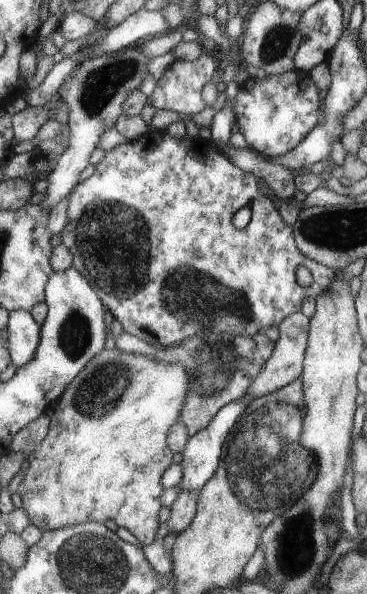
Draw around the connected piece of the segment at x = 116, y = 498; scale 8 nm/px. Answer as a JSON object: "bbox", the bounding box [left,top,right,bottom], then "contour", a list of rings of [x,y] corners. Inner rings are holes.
{"bbox":[18,347,191,545],"contour":[[[115,347],[113,350],[104,349],[102,353],[96,355],[91,363],[84,368],[84,371],[72,381],[61,397],[61,401],[55,408],[56,412],[53,415],[50,433],[48,433],[42,447],[29,455],[29,469],[18,492],[23,498],[23,508],[28,511],[32,524],[42,527],[44,531],[67,528],[70,525],[80,525],[80,523],[105,523],[108,520],[113,520],[116,521],[119,527],[128,529],[142,545],[152,543],[156,539],[156,533],[158,533],[158,527],[160,527],[158,513],[160,513],[160,507],[162,507],[160,495],[162,495],[163,473],[171,467],[170,463],[172,463],[173,451],[167,443],[167,435],[176,421],[180,420],[183,413],[183,405],[187,403],[187,397],[191,389],[191,375],[184,365],[156,361],[153,356],[136,356],[135,354],[124,352]]]}

